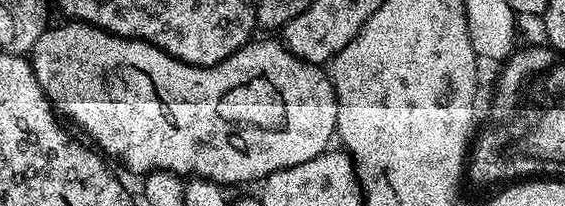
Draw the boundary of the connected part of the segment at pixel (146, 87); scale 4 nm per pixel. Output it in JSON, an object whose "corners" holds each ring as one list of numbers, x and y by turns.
{"corners":[[62,21,59,27,47,26,42,36,36,41,36,45,28,53,32,69,36,73,36,81,44,89,46,98,50,100,50,106,59,116,71,119,78,127,83,127,94,138,93,146,103,156,111,160,119,159,130,171,168,171,173,175,183,177,197,177,208,179,212,183,227,185,226,183,250,183,253,179,265,180,267,175,280,169,288,169,292,165,300,165,304,161,312,161,312,157,321,155,331,146,330,138,335,138,338,130,338,99,334,95,334,84,331,76,326,75,321,66,305,63,303,59,294,56,285,45,277,38,262,37,244,44,232,57,228,57,223,63,217,63,214,67,193,67,187,63,181,63,173,59,160,48,153,47,142,39,126,39,123,35,113,35,111,31,104,31,101,27,93,27,91,23,81,21]]}

